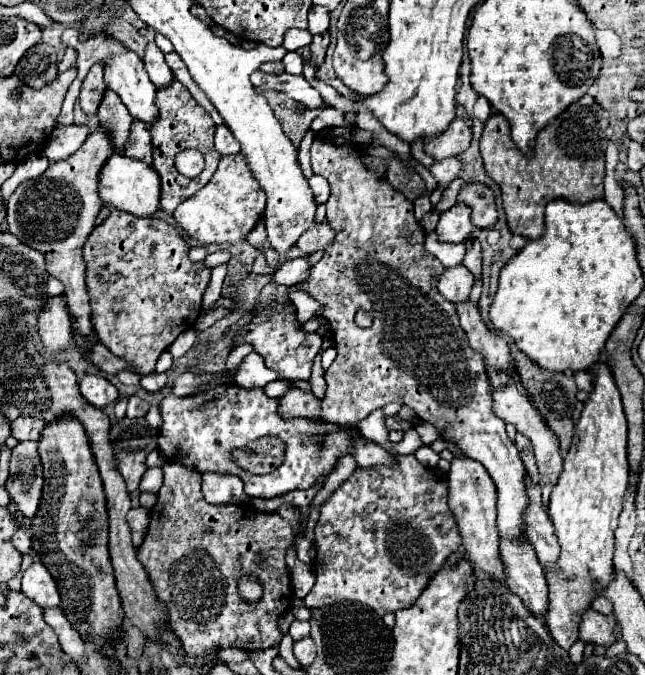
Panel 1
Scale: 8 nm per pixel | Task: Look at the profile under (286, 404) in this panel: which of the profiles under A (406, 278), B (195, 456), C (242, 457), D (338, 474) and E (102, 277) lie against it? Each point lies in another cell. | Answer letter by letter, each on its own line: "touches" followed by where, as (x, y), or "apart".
A: touches (320, 408)
B: touches (294, 417)
C: apart
D: apart
E: apart

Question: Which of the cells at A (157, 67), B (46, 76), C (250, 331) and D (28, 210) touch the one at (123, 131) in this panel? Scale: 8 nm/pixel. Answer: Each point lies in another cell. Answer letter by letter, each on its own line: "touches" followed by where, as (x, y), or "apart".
A: apart
B: apart
C: apart
D: touches (108, 138)

